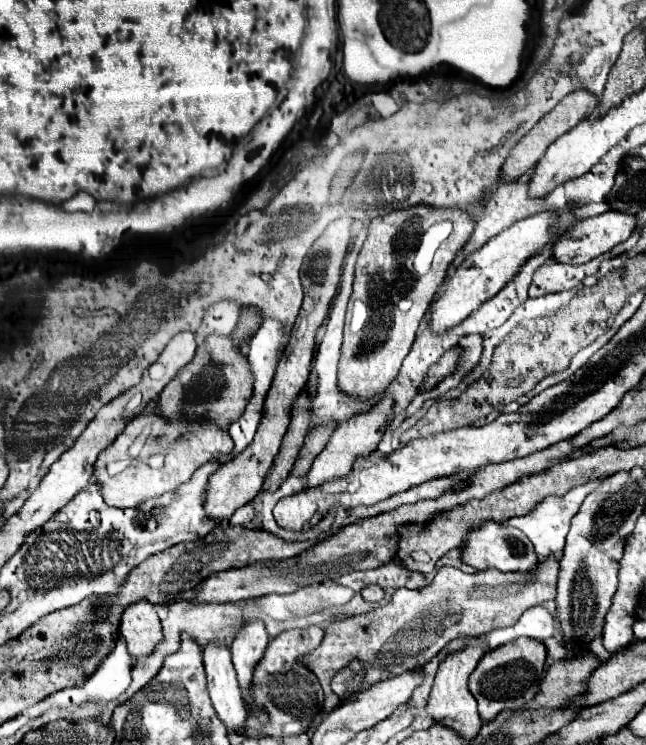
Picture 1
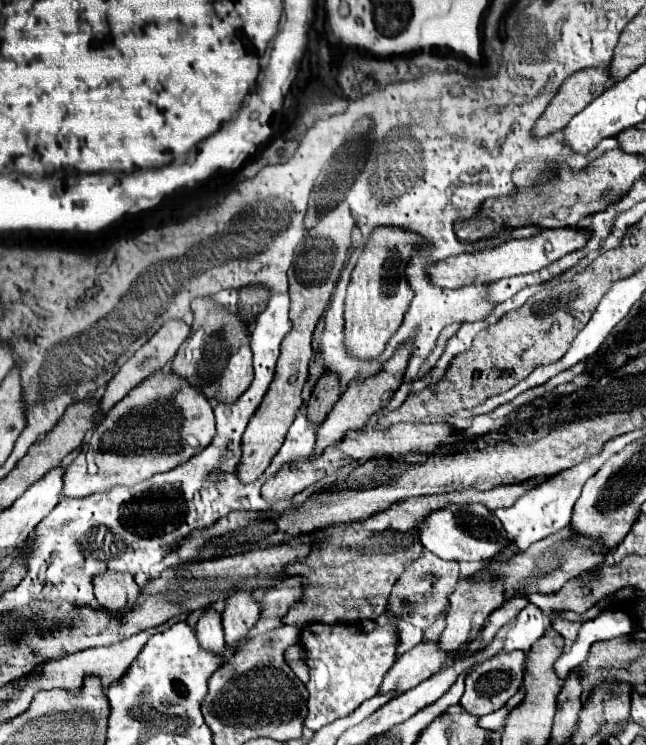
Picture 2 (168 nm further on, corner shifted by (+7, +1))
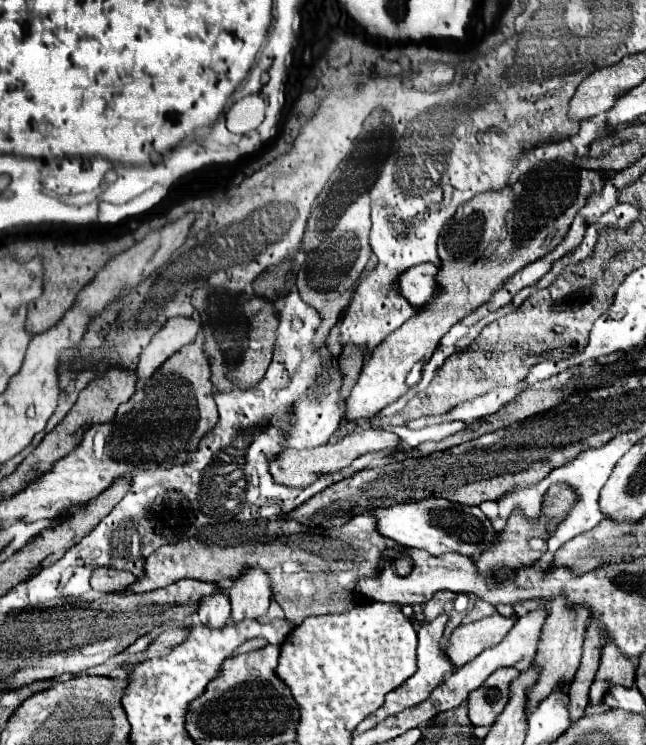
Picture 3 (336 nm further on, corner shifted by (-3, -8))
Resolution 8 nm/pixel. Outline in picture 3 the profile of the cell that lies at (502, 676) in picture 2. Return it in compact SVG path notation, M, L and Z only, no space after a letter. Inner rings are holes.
M502 668L486 678L482 688L468 696L468 716L474 726L494 724L494 718L502 714L502 708L506 708L506 700L510 700L510 684L514 678L518 678L518 672L518 668Z

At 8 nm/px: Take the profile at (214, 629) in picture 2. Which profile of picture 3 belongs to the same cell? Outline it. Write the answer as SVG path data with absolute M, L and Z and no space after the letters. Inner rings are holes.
M212 594L202 598L198 608L200 622L208 628L224 628L226 622L230 622L230 598L228 594Z

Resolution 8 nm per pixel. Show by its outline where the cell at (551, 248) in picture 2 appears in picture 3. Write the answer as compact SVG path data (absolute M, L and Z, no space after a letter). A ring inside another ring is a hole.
M434 264L412 266L398 280L402 296L406 296L410 300L410 304L414 304L414 306L428 304L432 298L436 298L440 294L440 286L436 282L438 272L440 272L440 266L434 266Z

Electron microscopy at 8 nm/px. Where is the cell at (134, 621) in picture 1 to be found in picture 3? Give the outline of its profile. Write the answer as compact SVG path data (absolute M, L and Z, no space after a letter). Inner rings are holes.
M98 568L94 570L92 578L90 578L90 586L96 592L124 592L130 588L130 584L134 584L136 576L132 572L120 572L120 570L112 570L112 568Z

